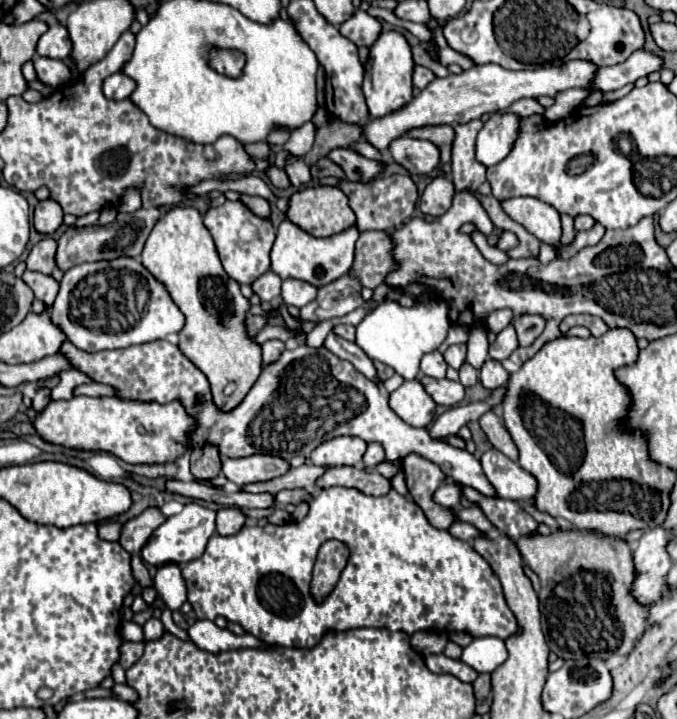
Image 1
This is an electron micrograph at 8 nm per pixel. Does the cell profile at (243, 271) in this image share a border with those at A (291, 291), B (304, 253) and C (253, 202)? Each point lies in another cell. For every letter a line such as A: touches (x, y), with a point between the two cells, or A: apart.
A: apart
B: touches (271, 248)
C: touches (251, 210)

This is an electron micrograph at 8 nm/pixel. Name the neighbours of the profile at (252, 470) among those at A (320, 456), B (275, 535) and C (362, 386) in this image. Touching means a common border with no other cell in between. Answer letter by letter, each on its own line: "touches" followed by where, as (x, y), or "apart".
A: apart
B: apart
C: touches (256, 453)

